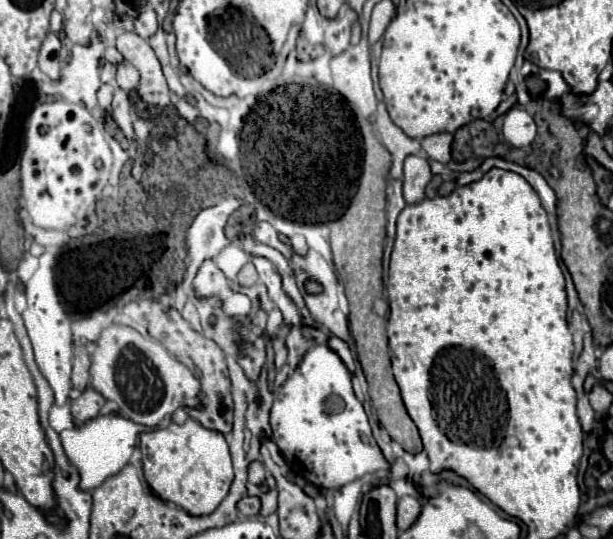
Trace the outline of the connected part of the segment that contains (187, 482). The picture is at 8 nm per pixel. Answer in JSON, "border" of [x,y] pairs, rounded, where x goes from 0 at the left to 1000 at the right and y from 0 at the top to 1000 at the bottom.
{"border":[[[316,777],[300,788],[277,785],[271,796],[254,796],[228,807],[235,889],[245,907],[271,933],[284,933],[307,955],[343,955],[375,911],[382,874],[372,840],[372,822],[356,800],[333,796]]]}

